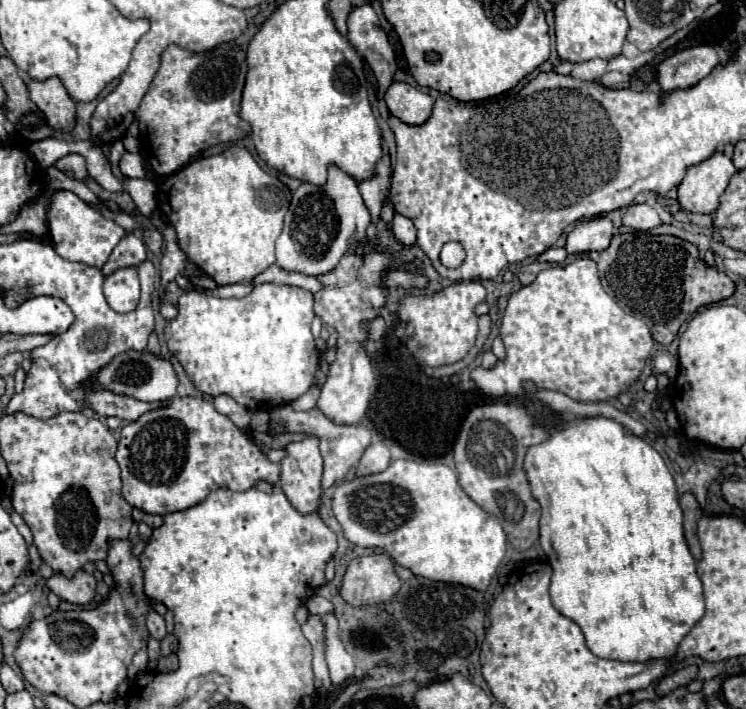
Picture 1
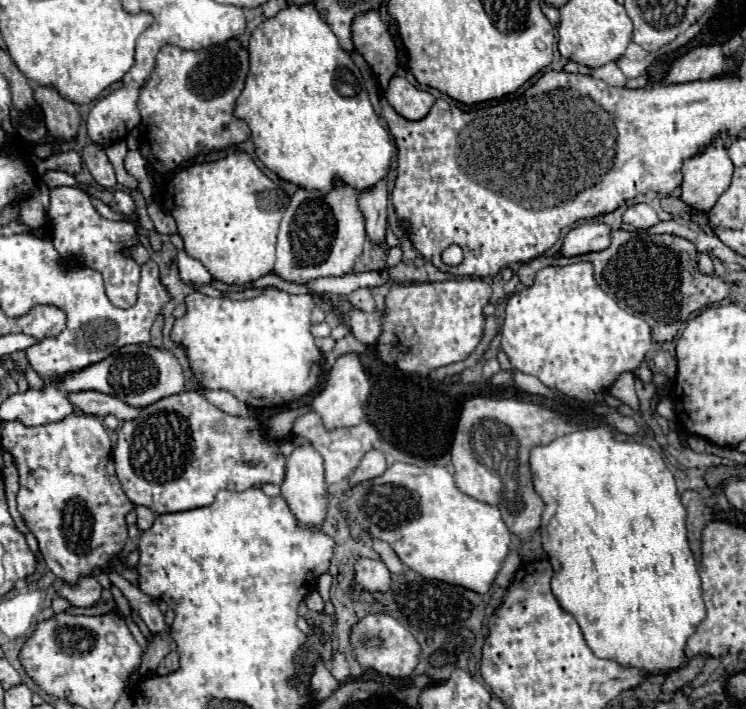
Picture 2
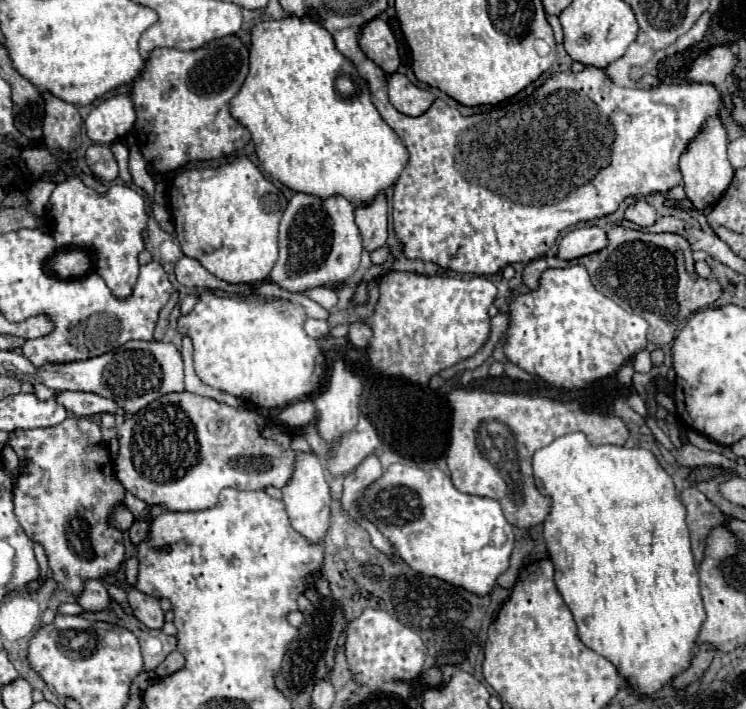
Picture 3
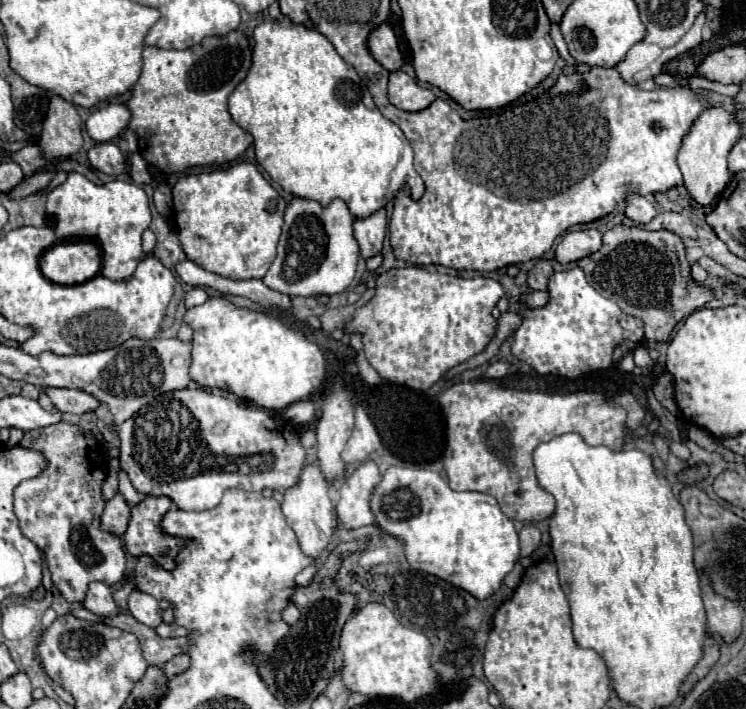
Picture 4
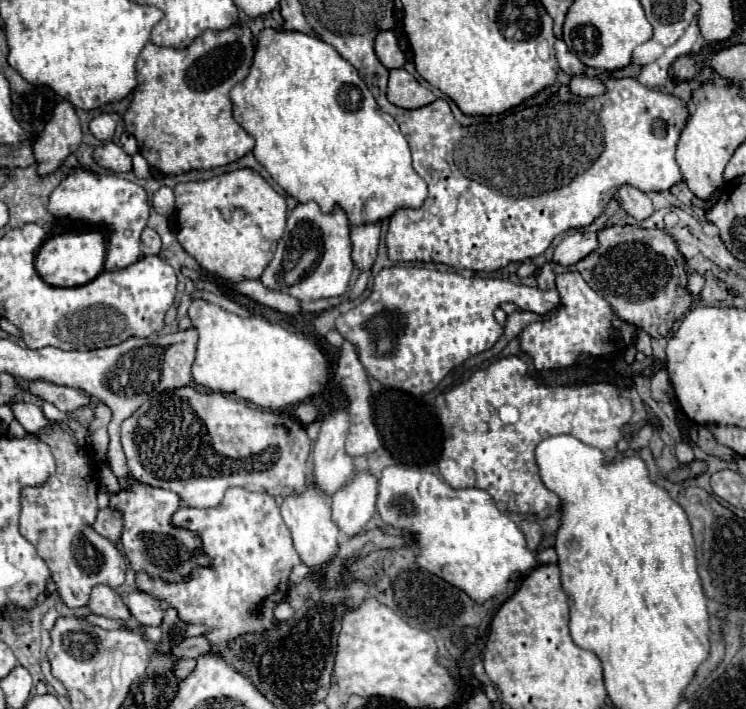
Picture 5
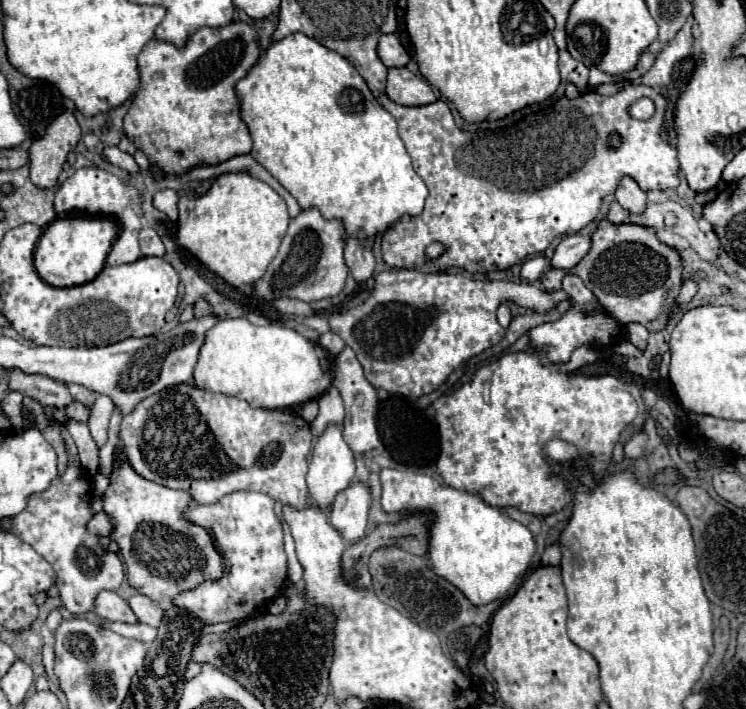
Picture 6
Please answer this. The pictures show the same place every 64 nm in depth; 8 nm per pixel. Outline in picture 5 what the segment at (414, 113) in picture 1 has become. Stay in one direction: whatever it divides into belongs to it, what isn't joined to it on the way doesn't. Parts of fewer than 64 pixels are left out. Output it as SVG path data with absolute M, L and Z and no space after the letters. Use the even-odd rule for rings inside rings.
M404 68L390 70L388 78L388 100L400 108L420 108L436 100L432 90L422 86Z

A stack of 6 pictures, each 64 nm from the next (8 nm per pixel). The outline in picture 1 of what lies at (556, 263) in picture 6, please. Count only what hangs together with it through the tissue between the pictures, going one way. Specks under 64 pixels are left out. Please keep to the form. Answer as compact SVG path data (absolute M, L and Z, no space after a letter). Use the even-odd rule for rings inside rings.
M594 218L588 222L580 222L566 238L568 254L582 254L592 250L606 250L614 236L614 226L608 218Z

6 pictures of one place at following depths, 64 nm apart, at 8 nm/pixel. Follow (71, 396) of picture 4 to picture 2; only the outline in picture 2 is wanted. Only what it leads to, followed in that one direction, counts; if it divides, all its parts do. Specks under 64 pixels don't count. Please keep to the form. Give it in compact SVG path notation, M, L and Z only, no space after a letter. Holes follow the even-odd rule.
M94 390L68 394L68 400L82 414L92 414L92 416L100 416L100 418L106 414L114 414L120 420L132 420L140 414L140 408L132 408L114 396L106 396L102 392L94 392Z

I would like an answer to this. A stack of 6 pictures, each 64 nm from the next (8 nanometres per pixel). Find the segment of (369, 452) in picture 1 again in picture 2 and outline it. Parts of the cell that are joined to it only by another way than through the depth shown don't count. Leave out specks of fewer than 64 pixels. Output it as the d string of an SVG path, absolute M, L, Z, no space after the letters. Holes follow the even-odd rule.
M370 450L362 458L362 462L354 470L354 474L348 478L348 486L352 488L356 484L362 484L364 480L372 480L372 478L384 474L384 470L386 470L386 458L384 458L384 454L380 450Z

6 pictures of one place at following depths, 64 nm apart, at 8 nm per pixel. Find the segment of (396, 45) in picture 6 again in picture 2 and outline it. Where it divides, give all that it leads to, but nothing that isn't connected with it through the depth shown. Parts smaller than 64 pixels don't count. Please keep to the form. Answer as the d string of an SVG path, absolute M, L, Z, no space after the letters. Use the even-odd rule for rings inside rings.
M364 12L352 22L352 42L356 52L362 54L370 68L378 74L380 88L384 90L398 68L398 60L394 40L378 12Z

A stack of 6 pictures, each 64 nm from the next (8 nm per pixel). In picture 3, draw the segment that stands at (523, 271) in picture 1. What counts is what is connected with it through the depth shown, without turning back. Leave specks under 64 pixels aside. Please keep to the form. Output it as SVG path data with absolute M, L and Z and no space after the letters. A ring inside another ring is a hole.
M622 226L610 228L606 236L608 236L608 246L604 250L576 258L570 264L582 264L588 270L592 284L598 292L604 292L604 296L612 298L624 310L642 316L650 324L648 342L652 342L656 346L666 346L668 342L674 340L674 332L692 312L706 308L720 298L722 288L716 280L704 280L704 278L696 276L692 266L690 268L686 266L686 264L690 264L690 260L686 260L686 258L690 258L690 252L692 252L686 238L682 238L678 234L650 234L650 232L630 230L630 228L622 228ZM542 256L538 260L532 260L524 268L524 274L522 274L524 276L524 284L530 290L536 290L536 286L540 284L540 276L542 276L544 270L548 270L548 268L564 268L564 266L568 266L568 262L562 262L558 258L546 258L546 256Z

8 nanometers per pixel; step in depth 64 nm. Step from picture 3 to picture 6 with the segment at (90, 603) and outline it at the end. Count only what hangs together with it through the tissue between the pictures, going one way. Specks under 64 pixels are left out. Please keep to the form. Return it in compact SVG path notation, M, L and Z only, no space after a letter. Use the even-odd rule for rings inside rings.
M100 592L96 598L96 614L102 616L108 622L128 622L136 624L136 614L128 606L126 600L122 600L116 592Z

